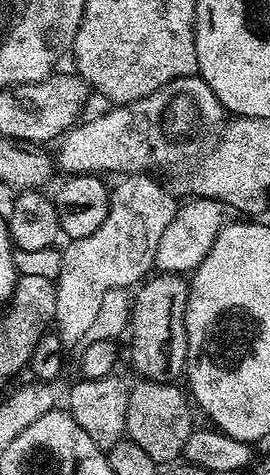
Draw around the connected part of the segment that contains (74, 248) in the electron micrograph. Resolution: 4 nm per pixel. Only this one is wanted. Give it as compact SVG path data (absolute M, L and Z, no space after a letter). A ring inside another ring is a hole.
M129 174L117 182L120 183L111 187L106 220L102 220L102 225L90 232L90 236L71 239L68 247L62 250L62 272L54 280L54 326L61 342L68 348L72 348L75 342L80 344L85 341L84 333L97 318L102 296L107 291L120 287L132 288L149 277L156 261L158 240L162 240L162 232L166 232L170 220L174 220L176 215L178 202L173 191L155 182L152 176Z

